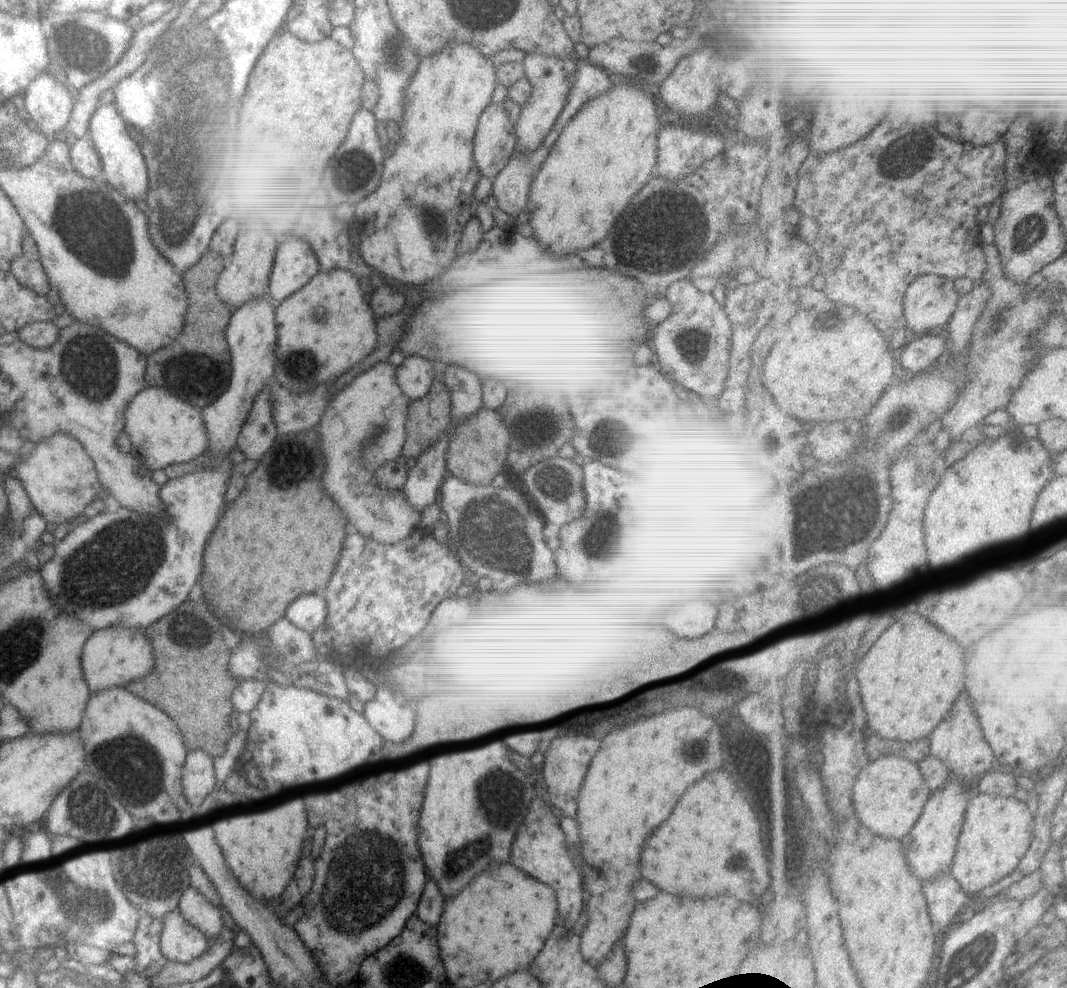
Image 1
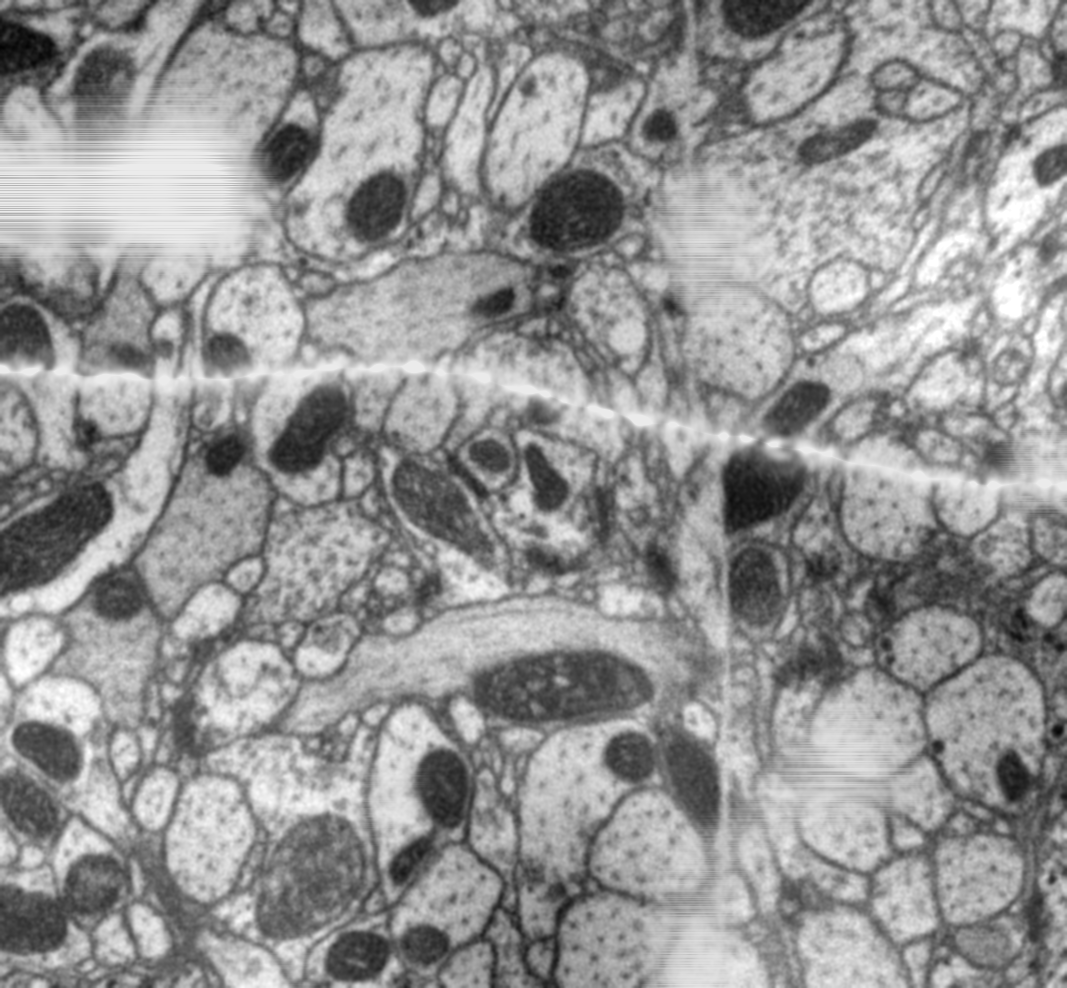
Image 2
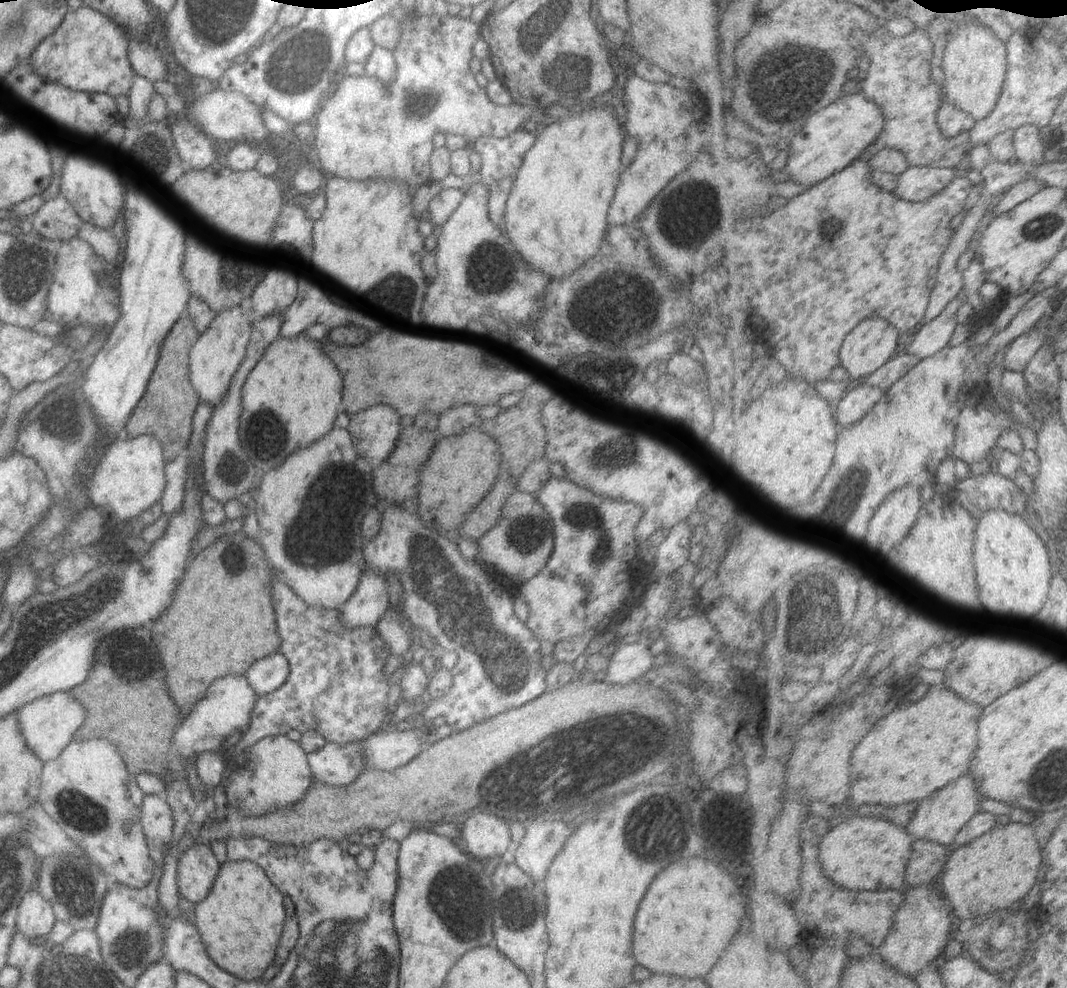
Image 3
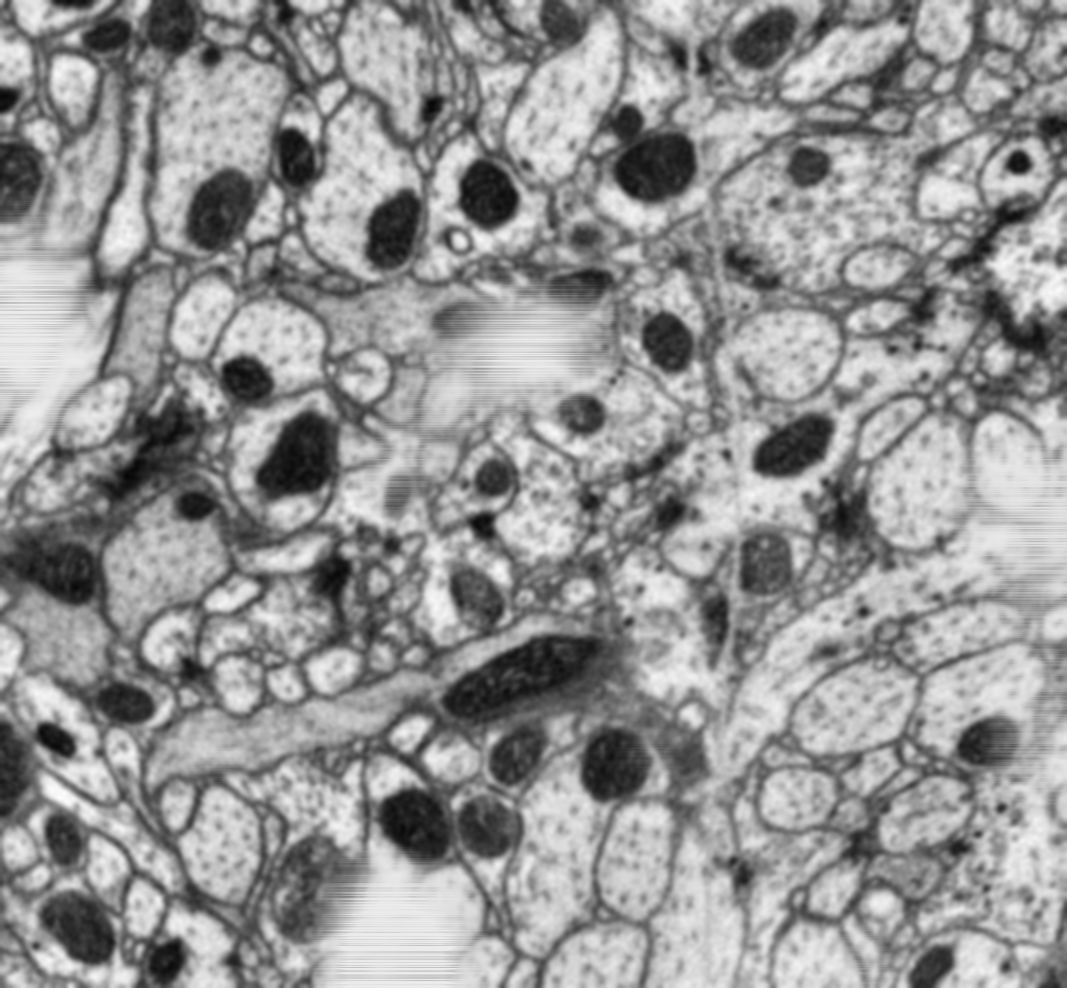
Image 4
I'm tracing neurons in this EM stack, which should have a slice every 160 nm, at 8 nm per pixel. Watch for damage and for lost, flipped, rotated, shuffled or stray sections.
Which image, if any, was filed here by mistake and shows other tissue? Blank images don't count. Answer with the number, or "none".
none

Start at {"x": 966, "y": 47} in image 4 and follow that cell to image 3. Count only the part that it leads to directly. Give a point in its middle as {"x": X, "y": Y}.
{"x": 976, "y": 61}

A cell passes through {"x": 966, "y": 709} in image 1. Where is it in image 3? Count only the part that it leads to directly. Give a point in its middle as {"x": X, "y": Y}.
{"x": 942, "y": 815}

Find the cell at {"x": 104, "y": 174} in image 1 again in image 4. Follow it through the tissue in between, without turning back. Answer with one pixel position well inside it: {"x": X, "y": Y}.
{"x": 72, "y": 81}

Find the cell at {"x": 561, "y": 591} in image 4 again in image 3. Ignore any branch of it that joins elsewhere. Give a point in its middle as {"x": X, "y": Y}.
{"x": 627, "y": 663}

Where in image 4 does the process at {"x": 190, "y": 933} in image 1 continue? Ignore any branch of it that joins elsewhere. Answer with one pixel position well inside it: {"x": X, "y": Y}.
{"x": 144, "y": 904}

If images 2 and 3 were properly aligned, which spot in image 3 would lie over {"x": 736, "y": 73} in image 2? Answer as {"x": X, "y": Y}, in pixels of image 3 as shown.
{"x": 764, "y": 150}

